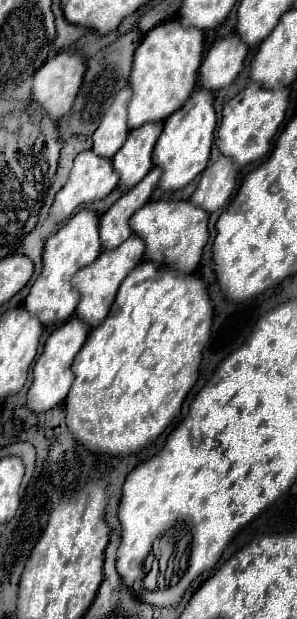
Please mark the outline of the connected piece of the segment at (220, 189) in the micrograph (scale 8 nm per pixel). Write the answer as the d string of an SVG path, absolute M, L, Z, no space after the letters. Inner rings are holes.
M220 156L212 166L202 172L198 188L190 200L206 212L216 212L230 204L236 180L238 168L234 166L234 162L226 156Z

